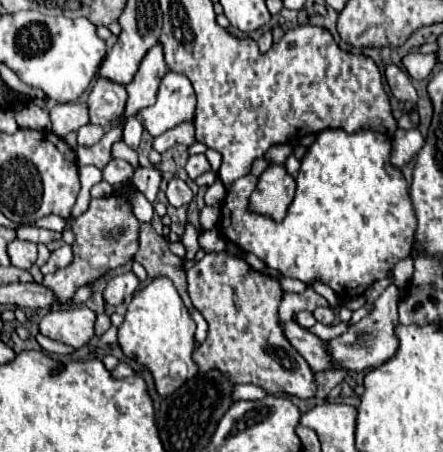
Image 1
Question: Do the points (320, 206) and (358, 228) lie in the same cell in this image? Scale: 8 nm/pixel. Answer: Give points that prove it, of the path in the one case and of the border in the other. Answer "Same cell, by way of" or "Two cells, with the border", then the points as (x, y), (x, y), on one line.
Same cell, by way of (336, 227)

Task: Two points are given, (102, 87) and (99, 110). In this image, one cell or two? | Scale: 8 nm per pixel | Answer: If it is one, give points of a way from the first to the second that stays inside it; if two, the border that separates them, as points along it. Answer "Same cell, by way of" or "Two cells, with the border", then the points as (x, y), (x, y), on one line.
Same cell, by way of (97, 100)

